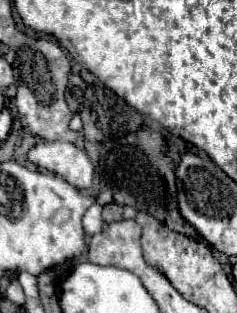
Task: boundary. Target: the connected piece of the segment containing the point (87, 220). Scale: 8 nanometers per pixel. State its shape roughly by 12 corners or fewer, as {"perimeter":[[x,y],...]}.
{"perimeter":[[94,203],[82,217],[84,233],[102,231],[102,207]]}

